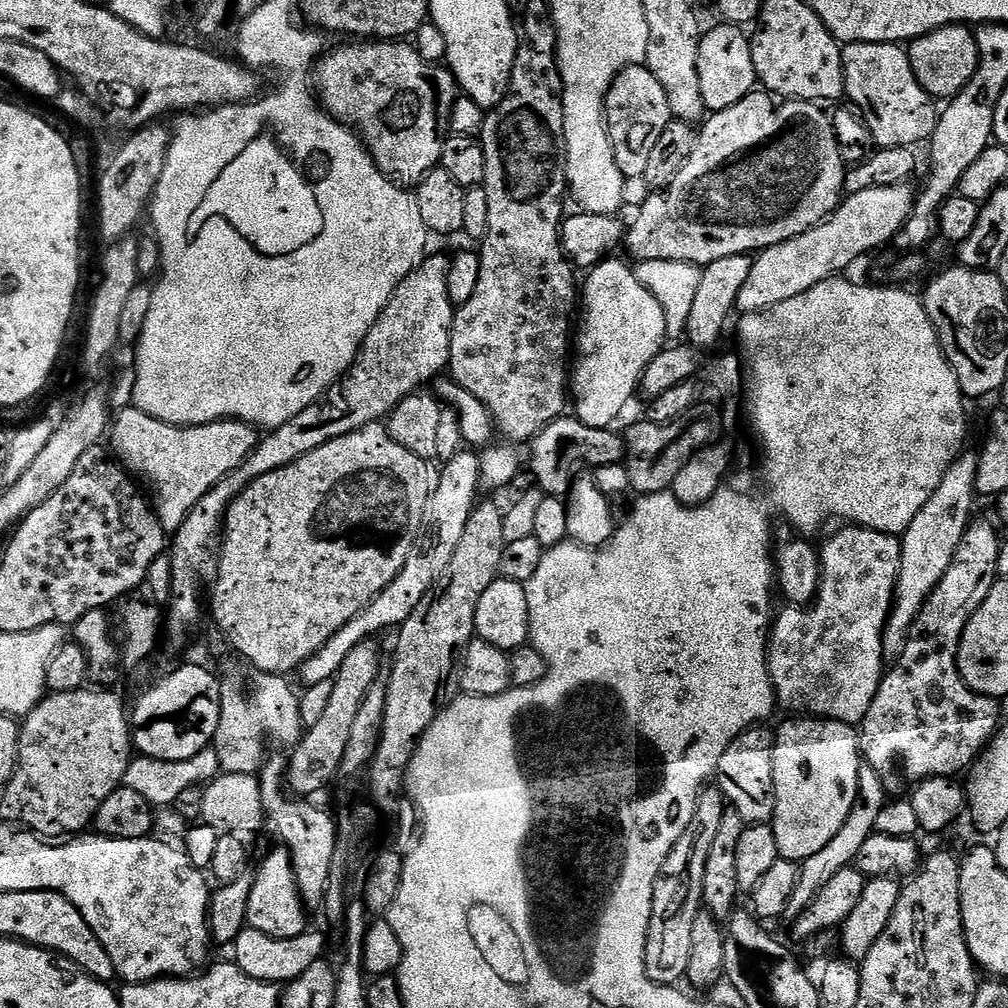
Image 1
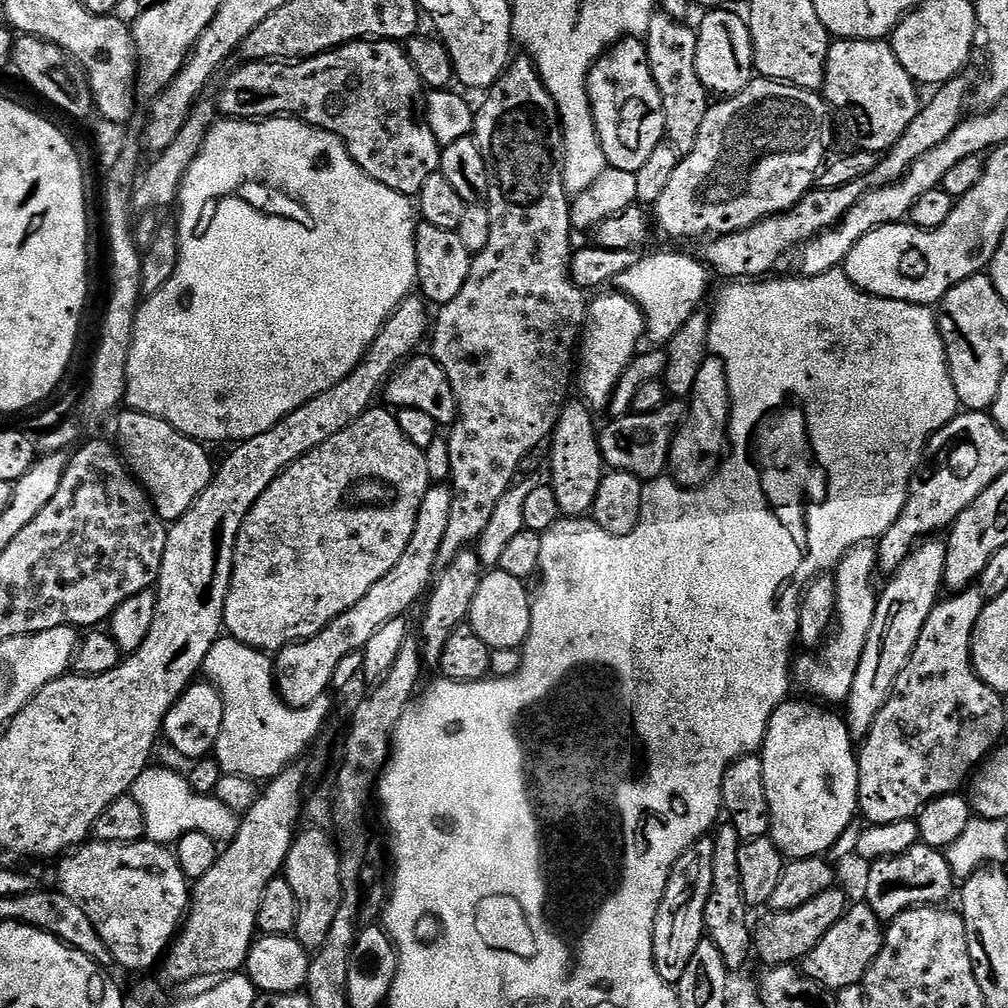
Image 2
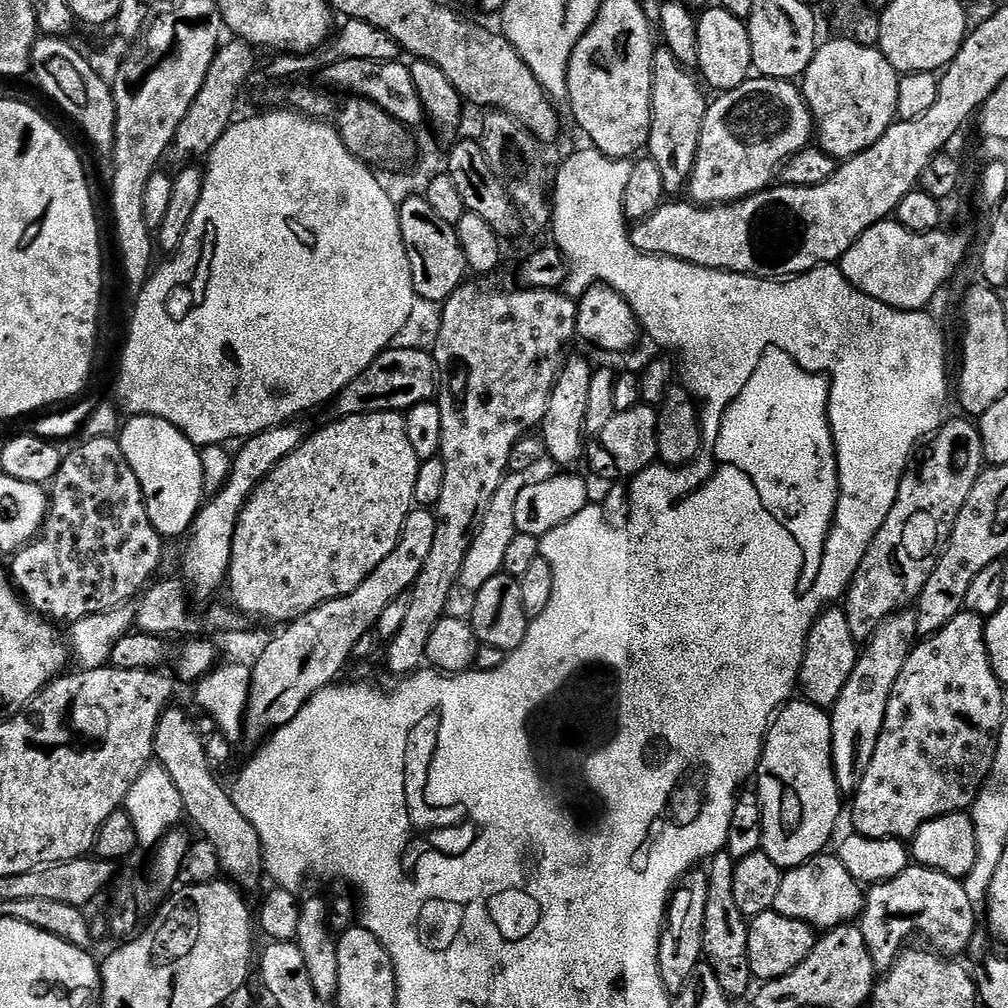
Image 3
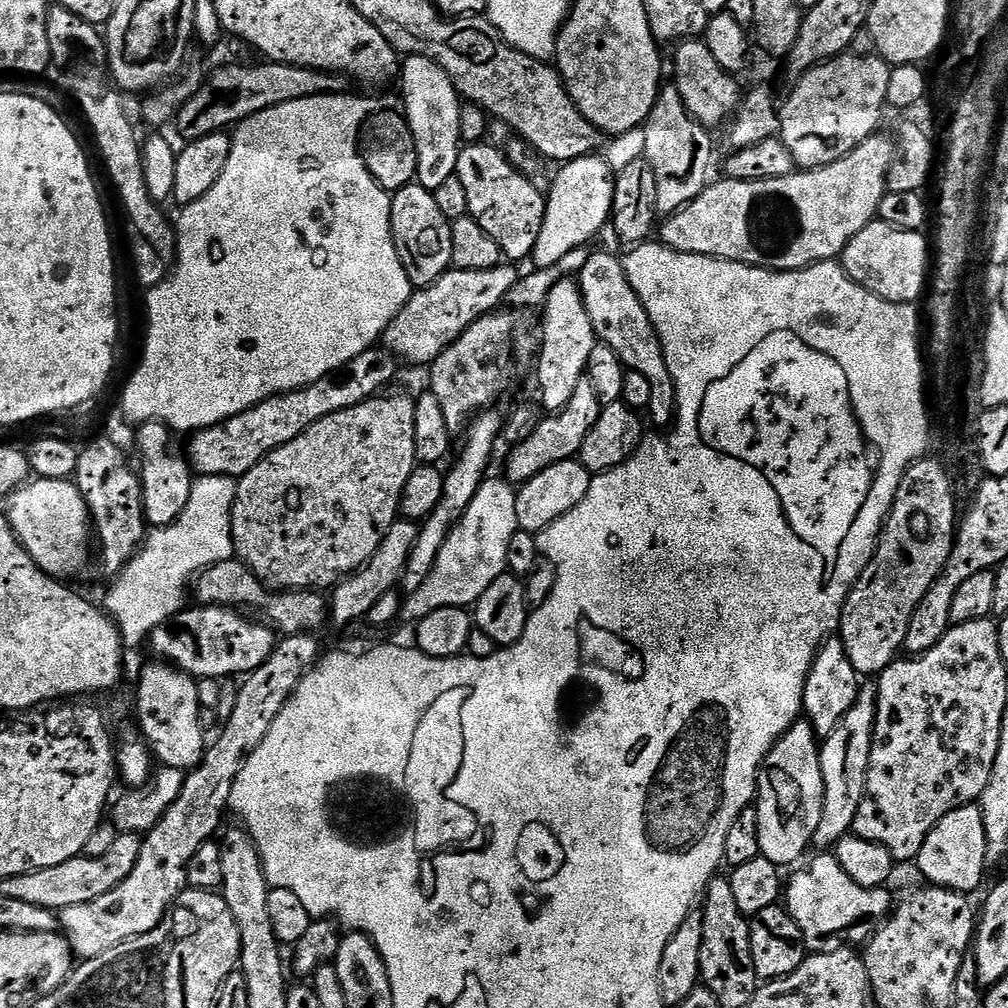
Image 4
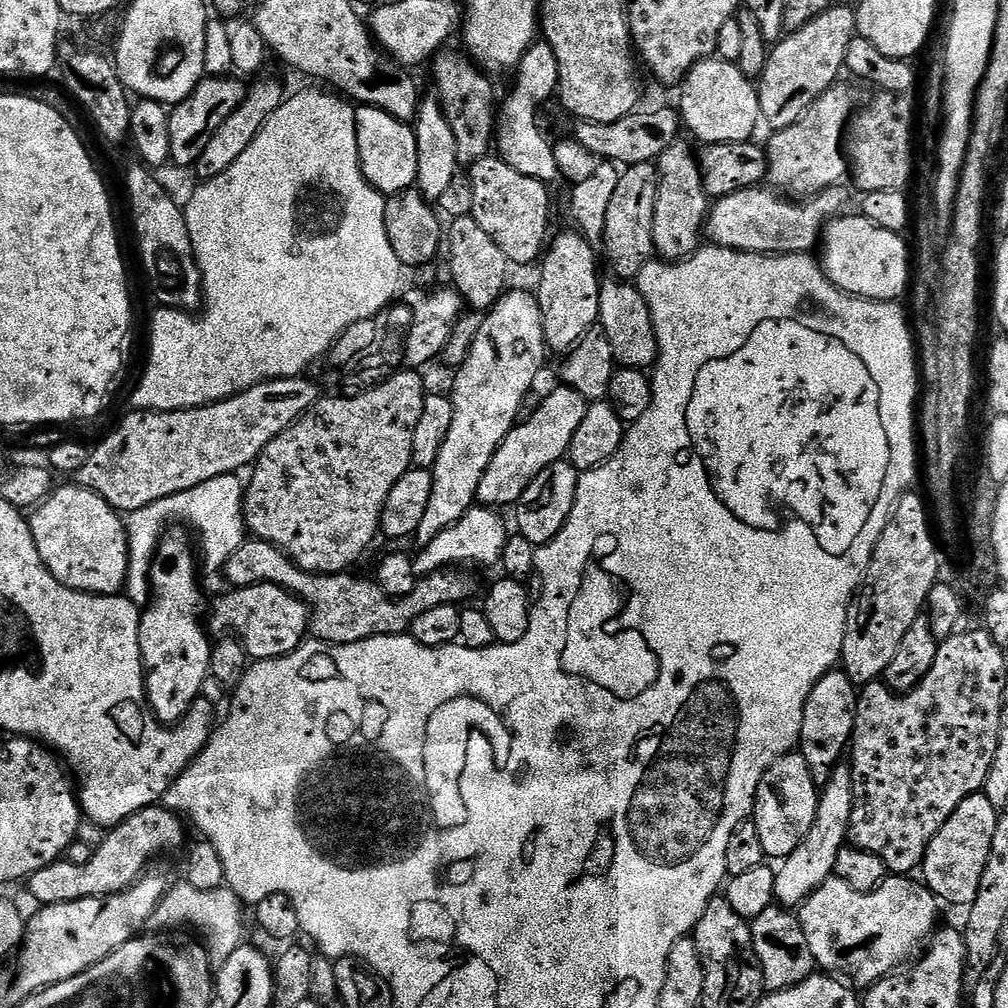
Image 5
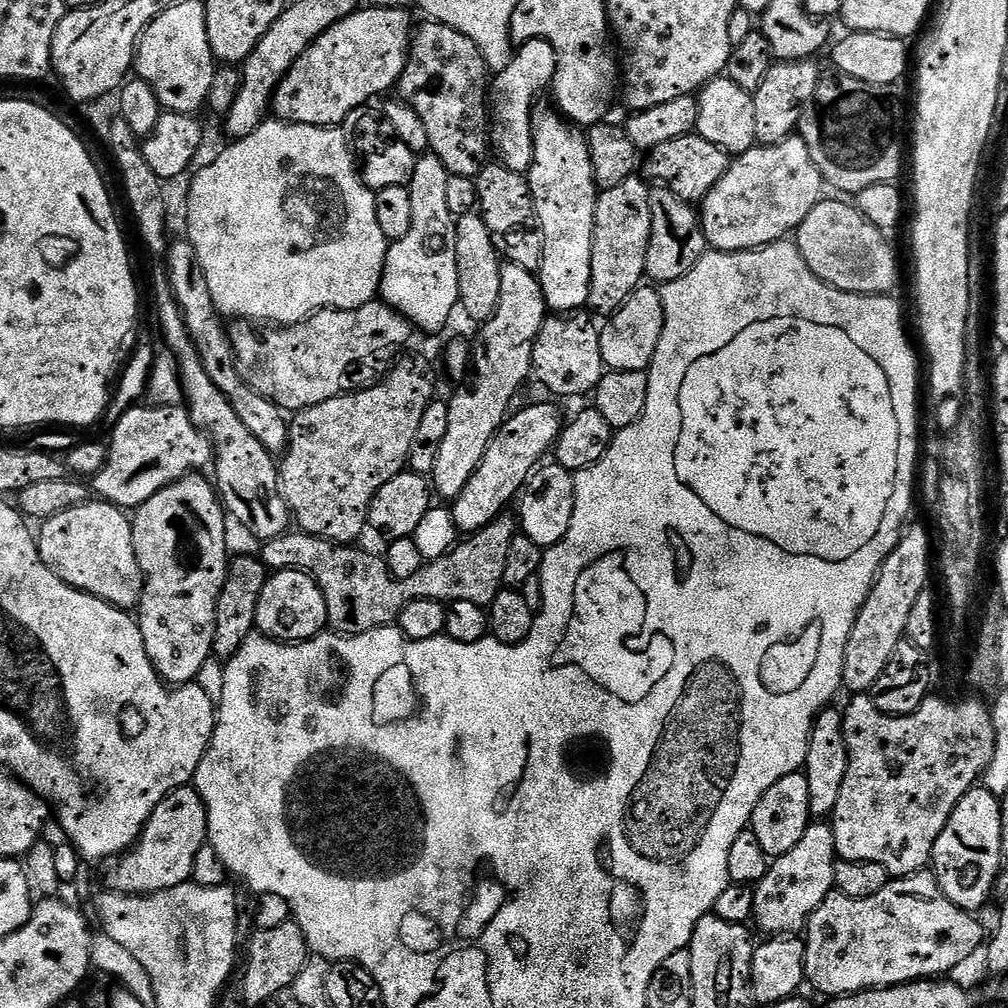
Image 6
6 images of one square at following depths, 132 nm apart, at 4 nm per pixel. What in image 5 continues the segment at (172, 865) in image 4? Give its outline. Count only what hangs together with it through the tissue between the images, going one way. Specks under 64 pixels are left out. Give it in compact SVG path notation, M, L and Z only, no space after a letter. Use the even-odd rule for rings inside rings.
M149 871L135 880L125 892L110 894L102 898L82 898L78 902L62 902L61 904L45 904L27 921L24 929L24 942L18 949L20 961L16 964L16 981L8 988L4 1000L12 1006L19 1006L22 1001L41 992L44 988L54 986L58 982L66 982L66 978L74 978L82 974L90 966L102 962L114 950L121 948L127 940L133 939L140 927L147 925L155 908L170 887L170 880L158 873Z

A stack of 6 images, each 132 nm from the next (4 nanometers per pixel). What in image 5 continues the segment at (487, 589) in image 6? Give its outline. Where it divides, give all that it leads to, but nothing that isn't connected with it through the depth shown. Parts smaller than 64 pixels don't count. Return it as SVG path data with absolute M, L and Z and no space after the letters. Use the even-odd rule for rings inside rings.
M246 538L242 542L242 546L238 546L238 550L234 550L234 554L230 554L230 558L225 562L224 567L222 569L222 576L225 576L226 579L229 580L229 585L232 588L249 588L250 586L254 586L255 584L273 584L274 586L278 586L279 588L285 588L288 592L293 592L296 596L300 597L301 600L304 601L305 604L308 605L308 610L310 613L310 632L315 639L323 640L326 644L353 644L354 642L362 642L366 638L374 638L375 636L399 636L401 634L407 633L409 629L412 627L412 623L414 622L414 618L420 617L421 614L426 614L426 610L434 610L438 606L446 606L447 604L454 604L457 606L463 605L465 602L463 600L468 600L472 595L476 592L476 580L471 576L471 571L461 570L459 567L453 566L450 568L443 568L442 570L438 570L437 572L432 572L428 576L419 577L416 581L416 585L414 586L414 590L411 590L410 594L406 594L404 597L390 597L380 588L379 584L375 579L370 578L367 580L364 576L352 576L353 573L351 571L346 572L333 572L331 574L317 574L315 572L304 572L301 568L298 567L294 563L293 560L281 548L274 547L270 542L266 542L265 540L258 540L255 538Z

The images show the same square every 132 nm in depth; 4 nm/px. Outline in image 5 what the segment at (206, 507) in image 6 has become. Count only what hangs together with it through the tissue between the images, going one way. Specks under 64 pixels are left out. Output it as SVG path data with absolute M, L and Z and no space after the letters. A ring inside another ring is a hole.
M180 526L173 527L161 536L160 545L156 547L156 557L152 559L150 599L140 617L140 657L144 667L144 689L152 713L160 723L169 726L179 722L190 710L190 706L201 699L202 682L206 682L210 674L213 641L208 640L209 633L206 628L204 633L204 628L200 625L200 607L204 604L204 596L196 581L198 556L194 548L192 553L191 544L193 548L193 537Z

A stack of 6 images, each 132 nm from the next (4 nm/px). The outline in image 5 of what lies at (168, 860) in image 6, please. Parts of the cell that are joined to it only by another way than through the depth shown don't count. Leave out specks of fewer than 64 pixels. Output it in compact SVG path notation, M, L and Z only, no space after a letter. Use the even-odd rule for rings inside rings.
M153 806L138 810L105 835L102 846L93 851L90 862L74 866L66 858L55 860L50 866L42 866L26 881L28 892L37 900L37 905L78 902L82 898L102 898L110 894L125 892L135 880L149 867L155 856L176 852L184 844L184 824L171 808Z

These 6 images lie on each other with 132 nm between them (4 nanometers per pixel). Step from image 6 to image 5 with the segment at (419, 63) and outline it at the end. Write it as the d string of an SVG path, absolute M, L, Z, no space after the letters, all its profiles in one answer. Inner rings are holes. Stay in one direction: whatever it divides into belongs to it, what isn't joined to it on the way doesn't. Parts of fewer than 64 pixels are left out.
M448 51L437 52L430 64L430 67L432 67L432 84L436 87L434 96L440 109L444 111L444 117L446 122L450 124L450 130L454 132L457 165L471 166L477 164L479 160L483 160L485 156L493 151L498 112L494 104L492 108L492 84L488 81L491 79L463 51L460 51L461 53Z

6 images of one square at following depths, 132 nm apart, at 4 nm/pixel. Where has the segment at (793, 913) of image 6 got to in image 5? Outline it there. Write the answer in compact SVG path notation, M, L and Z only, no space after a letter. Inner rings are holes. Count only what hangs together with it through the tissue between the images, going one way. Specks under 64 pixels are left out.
M841 766L832 771L830 782L819 793L820 801L816 807L814 826L802 842L789 856L783 857L776 868L776 881L774 890L776 900L789 910L799 909L822 882L826 882L835 873L838 854L848 840L848 827L850 826L850 814L854 810L854 782L852 781L851 767Z

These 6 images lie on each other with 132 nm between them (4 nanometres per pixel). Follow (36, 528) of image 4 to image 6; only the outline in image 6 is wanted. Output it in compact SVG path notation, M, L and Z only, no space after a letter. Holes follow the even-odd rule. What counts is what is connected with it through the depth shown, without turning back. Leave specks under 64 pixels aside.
M92 498L82 506L74 506L70 510L62 510L62 514L54 514L54 518L43 521L39 528L38 543L42 562L62 582L80 592L89 592L116 608L132 610L139 605L140 595L144 592L144 575L140 572L132 541L132 521L125 509L117 508L106 500Z

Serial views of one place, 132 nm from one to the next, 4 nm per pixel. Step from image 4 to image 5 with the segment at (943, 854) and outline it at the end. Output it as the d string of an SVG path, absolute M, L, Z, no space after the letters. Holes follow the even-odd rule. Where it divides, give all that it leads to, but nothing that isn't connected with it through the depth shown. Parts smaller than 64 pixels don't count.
M978 791L954 810L950 818L938 830L938 834L928 843L922 865L923 883L936 895L937 900L948 904L967 906L974 902L978 886L982 882L982 870L986 870L986 858L990 858L990 846L996 829L998 810Z

